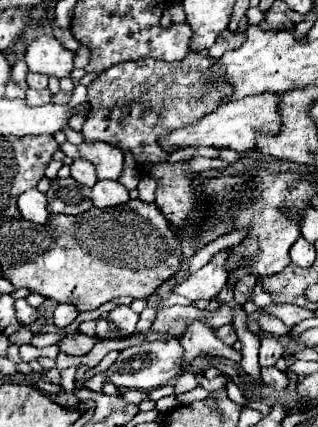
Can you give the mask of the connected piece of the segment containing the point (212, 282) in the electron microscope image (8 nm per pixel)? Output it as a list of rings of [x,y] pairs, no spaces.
[[[229,250],[217,252],[209,264],[205,264],[201,270],[197,270],[193,276],[181,282],[175,288],[175,294],[185,296],[199,304],[213,300],[219,294],[219,290],[227,284],[229,278],[229,272],[225,270],[227,258],[229,258]]]

